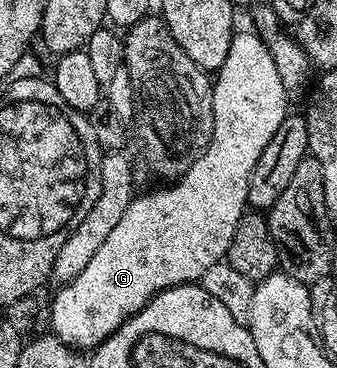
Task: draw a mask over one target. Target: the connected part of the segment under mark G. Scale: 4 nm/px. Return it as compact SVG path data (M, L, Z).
M237 30L230 41L230 53L219 71L215 72L212 85L214 101L214 129L207 152L200 161L179 179L160 185L157 191L137 194L122 213L120 225L106 236L98 253L69 283L63 284L53 297L56 308L52 311L51 334L66 345L77 349L95 349L106 337L116 332L134 313L138 313L160 291L177 287L183 283L197 282L210 265L221 262L234 241L234 229L248 207L250 173L262 157L262 149L270 145L278 125L289 114L290 102L284 95L277 66L259 36L251 30Z

